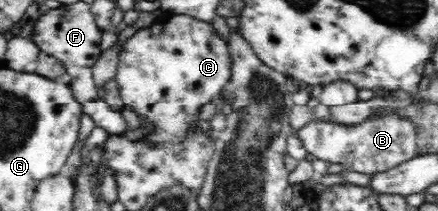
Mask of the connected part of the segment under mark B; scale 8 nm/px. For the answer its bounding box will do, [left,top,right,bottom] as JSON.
[296,116,417,174]

